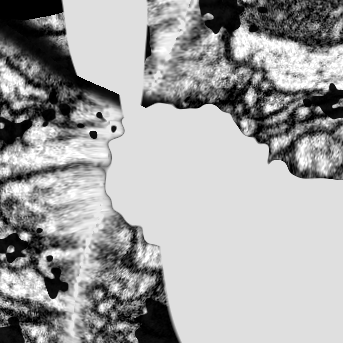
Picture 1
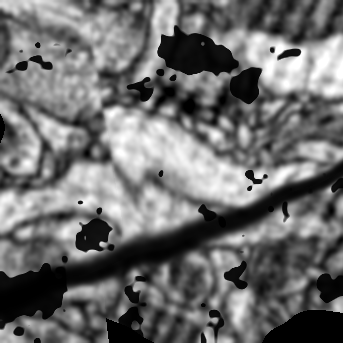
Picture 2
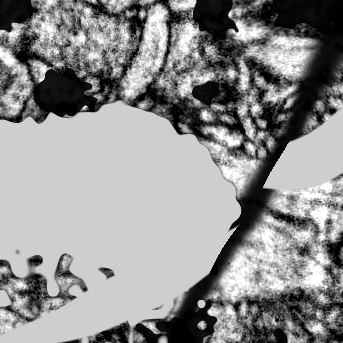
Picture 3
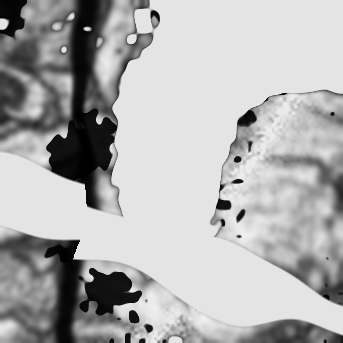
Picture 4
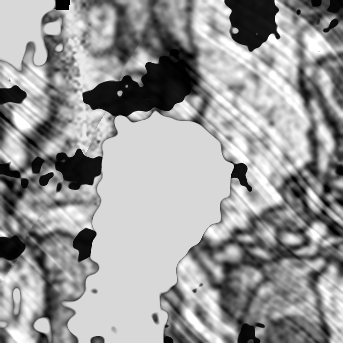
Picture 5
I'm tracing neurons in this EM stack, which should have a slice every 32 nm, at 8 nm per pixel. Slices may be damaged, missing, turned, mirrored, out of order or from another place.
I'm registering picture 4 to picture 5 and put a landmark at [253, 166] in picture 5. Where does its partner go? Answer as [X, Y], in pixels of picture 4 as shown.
[106, 267]

